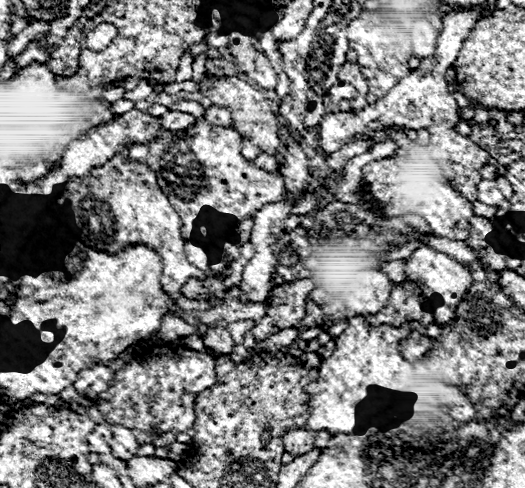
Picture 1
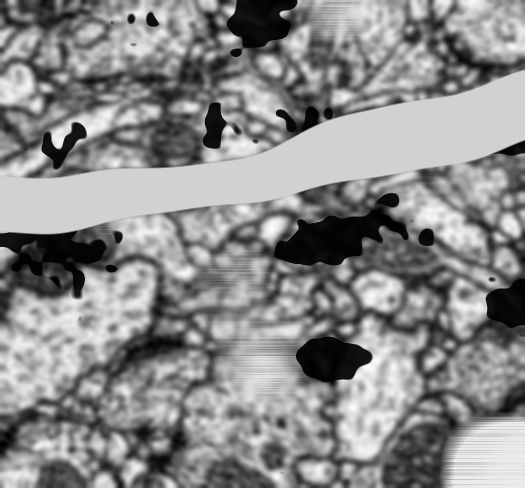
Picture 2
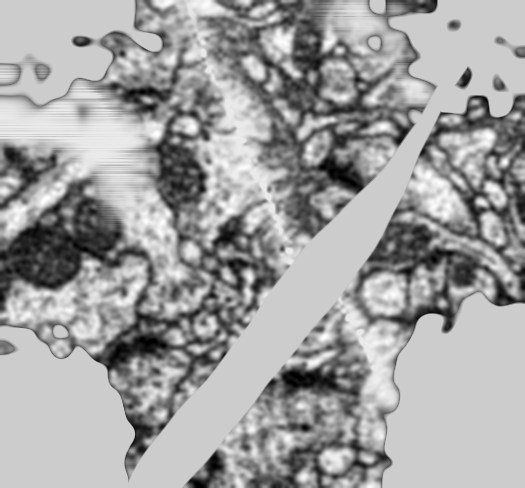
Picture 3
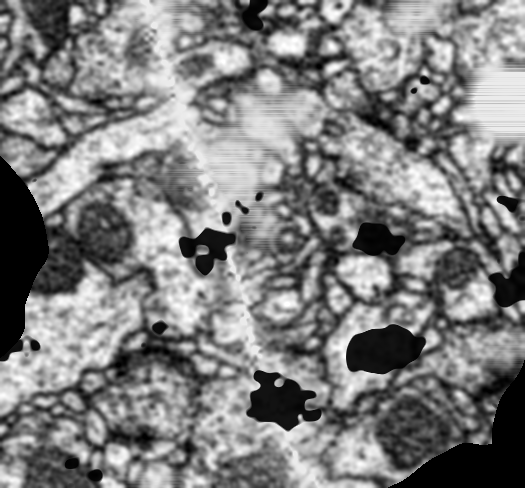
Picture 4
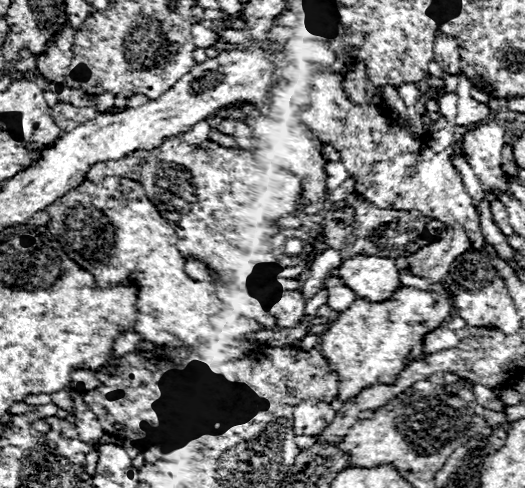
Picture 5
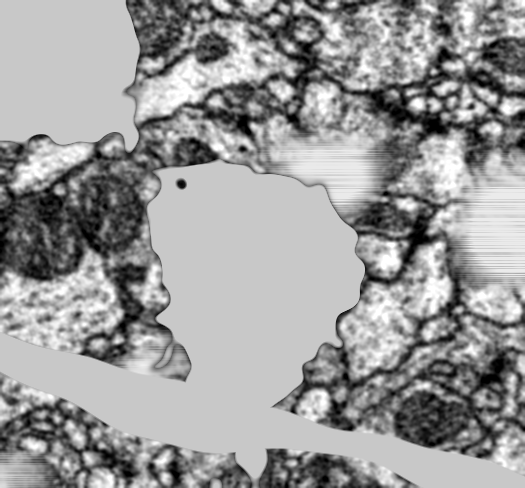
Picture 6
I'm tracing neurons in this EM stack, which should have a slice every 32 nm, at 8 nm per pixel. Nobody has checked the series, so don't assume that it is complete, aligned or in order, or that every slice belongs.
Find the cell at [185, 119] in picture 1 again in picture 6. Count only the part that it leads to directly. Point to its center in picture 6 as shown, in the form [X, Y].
[216, 105]

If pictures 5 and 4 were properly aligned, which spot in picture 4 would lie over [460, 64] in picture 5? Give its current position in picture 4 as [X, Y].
[453, 70]

